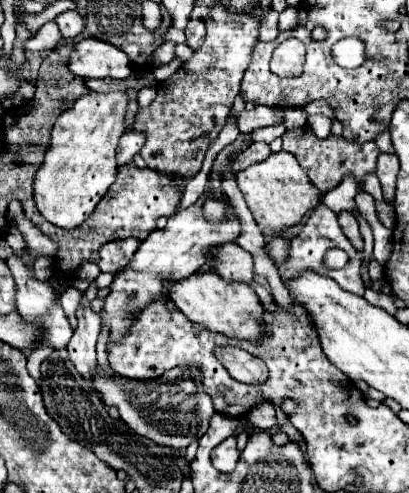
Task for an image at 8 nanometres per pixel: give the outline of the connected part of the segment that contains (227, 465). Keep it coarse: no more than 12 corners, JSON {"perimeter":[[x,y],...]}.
{"perimeter":[[236,435],[212,449],[218,471],[234,471],[238,463]]}

